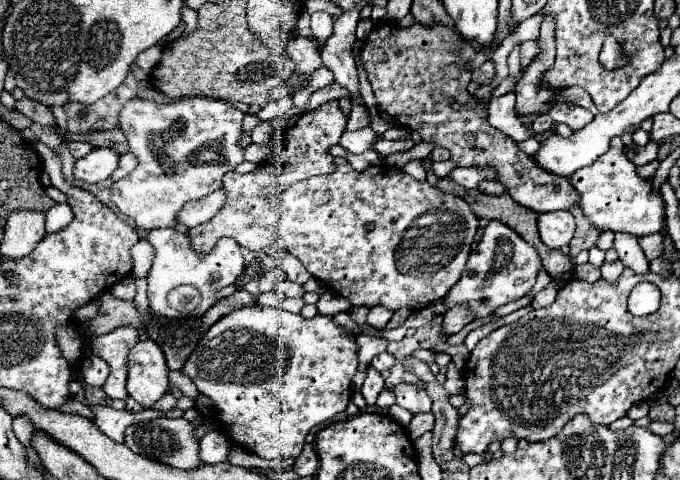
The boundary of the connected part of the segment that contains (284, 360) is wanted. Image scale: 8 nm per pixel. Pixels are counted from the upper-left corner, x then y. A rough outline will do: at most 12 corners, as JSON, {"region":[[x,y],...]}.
{"region":[[330,315],[222,317],[182,373],[234,443],[302,453],[342,413],[356,339]]}

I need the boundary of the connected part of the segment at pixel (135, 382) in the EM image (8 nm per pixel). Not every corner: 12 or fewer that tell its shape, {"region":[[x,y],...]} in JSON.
{"region":[[150,339],[128,353],[128,395],[144,409],[166,393],[162,349]]}

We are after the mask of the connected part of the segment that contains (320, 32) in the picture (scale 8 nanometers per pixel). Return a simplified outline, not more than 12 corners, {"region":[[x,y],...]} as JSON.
{"region":[[312,13],[312,35],[326,43],[334,23],[328,13]]}

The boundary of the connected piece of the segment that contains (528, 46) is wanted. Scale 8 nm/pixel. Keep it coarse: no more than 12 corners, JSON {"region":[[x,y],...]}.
{"region":[[538,39],[520,45],[522,67],[536,59],[540,53]]}

